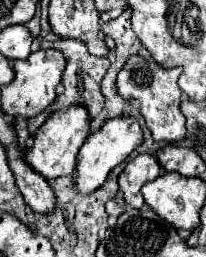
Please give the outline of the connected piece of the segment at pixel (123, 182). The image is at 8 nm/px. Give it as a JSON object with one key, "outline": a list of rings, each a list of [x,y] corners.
{"outline":[[[140,154],[134,160],[130,160],[126,164],[126,168],[122,170],[122,174],[118,176],[118,184],[120,184],[120,190],[124,194],[124,200],[130,206],[140,208],[144,204],[140,188],[148,180],[154,180],[158,176],[160,176],[160,164],[152,154]]]}

